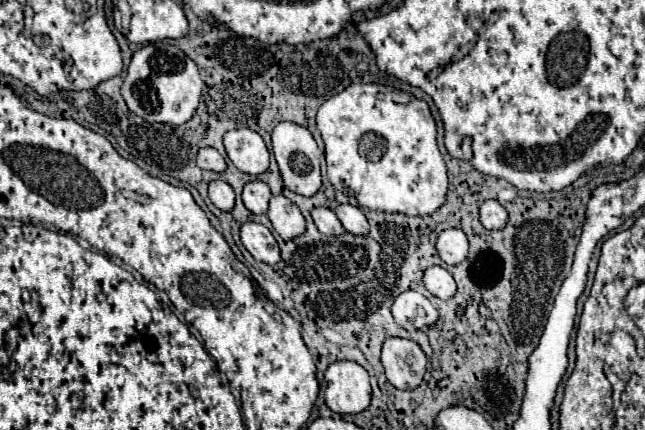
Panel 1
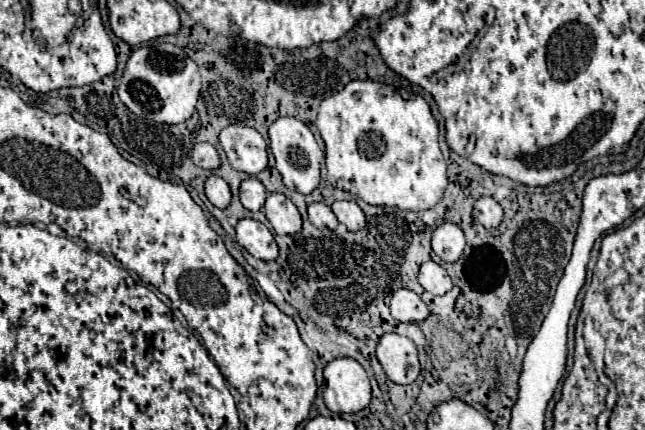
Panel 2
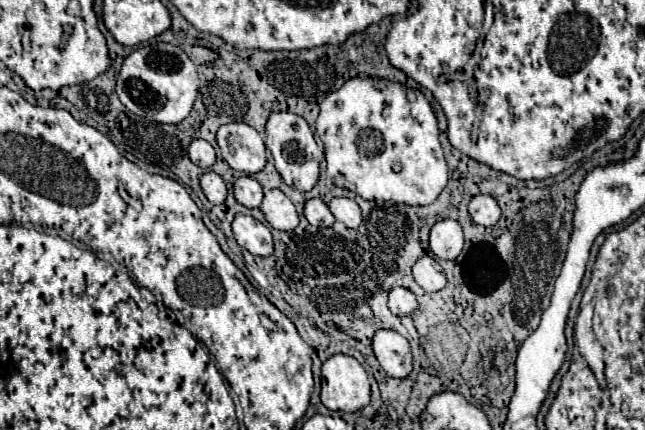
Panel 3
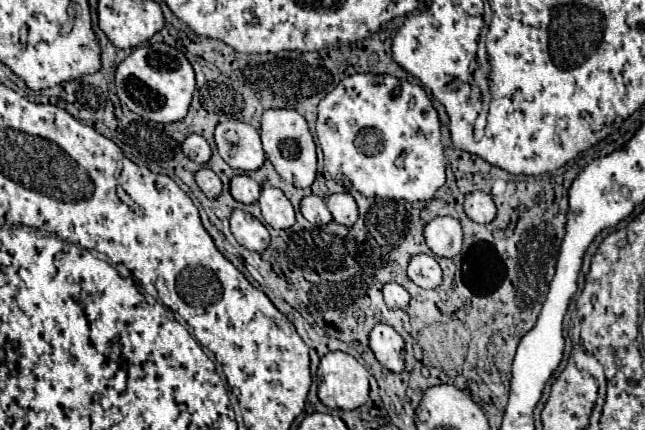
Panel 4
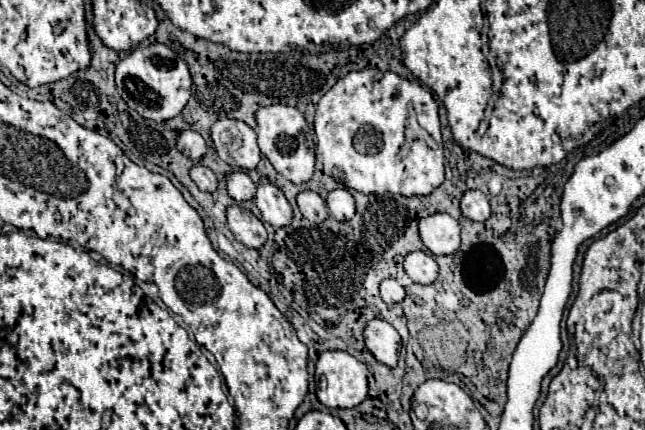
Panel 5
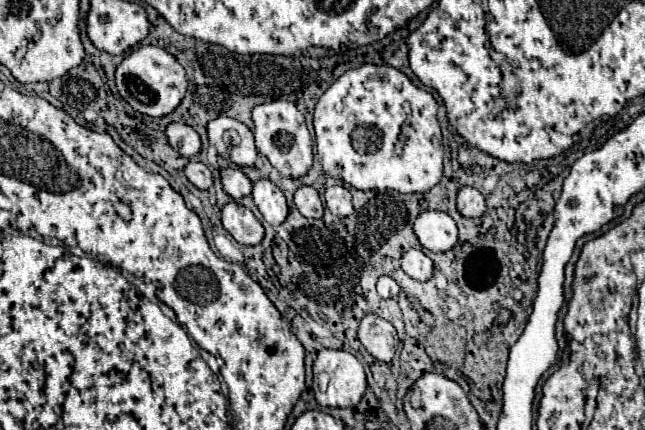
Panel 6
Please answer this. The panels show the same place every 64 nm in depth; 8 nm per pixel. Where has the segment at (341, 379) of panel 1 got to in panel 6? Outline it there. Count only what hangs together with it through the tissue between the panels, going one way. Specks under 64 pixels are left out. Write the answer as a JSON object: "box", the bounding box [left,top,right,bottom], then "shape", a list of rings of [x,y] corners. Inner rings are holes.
{"box":[314,350,366,408],"shape":[[[320,350],[314,360],[314,396],[320,406],[350,408],[366,392],[366,372],[362,362],[344,350]],[[318,376],[328,376],[326,390],[320,390]]]}

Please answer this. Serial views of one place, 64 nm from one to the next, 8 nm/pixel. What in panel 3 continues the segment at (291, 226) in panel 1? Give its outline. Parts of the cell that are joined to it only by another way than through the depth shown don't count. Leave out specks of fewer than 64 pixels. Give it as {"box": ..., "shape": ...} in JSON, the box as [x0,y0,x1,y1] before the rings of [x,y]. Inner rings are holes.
{"box":[260,190,300,232],"shape":[[[280,190],[264,192],[264,202],[262,202],[260,210],[264,212],[266,220],[270,222],[270,226],[274,230],[292,232],[298,226],[298,222],[300,222],[294,204]]]}

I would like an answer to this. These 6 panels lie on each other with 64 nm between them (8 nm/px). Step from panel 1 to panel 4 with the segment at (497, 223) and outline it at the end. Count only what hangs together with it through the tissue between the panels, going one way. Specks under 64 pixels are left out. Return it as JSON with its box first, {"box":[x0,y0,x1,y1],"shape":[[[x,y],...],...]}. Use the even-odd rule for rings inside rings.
{"box":[464,192,496,224],"shape":[[[472,192],[472,196],[468,196],[468,200],[464,202],[464,210],[468,218],[478,224],[488,224],[496,218],[496,204],[492,196],[484,192]]]}

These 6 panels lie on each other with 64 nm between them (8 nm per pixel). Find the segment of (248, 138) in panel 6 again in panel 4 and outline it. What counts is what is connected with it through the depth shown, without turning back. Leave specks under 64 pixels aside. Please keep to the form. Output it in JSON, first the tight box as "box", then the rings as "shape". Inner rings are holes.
{"box":[216,120,266,170],"shape":[[[226,120],[216,126],[216,146],[220,156],[236,170],[258,170],[266,156],[262,150],[260,134],[250,124],[238,120]]]}

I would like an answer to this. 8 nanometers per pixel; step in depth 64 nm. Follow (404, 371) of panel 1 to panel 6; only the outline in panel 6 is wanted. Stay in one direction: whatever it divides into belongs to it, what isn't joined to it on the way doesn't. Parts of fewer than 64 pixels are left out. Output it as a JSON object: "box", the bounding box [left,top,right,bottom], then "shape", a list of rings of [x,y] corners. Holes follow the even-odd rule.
{"box":[358,316,398,364],"shape":[[[364,316],[360,322],[358,338],[362,346],[378,360],[390,364],[398,346],[398,334],[390,322],[380,316]]]}

